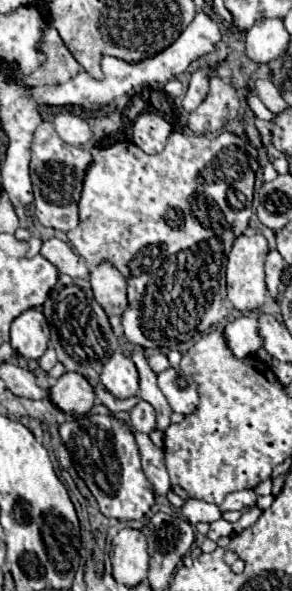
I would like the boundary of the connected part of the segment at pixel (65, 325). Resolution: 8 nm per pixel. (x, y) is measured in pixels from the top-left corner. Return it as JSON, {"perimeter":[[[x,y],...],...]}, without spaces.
{"perimeter":[[[60,275],[58,283],[54,285],[54,289],[50,291],[44,309],[42,309],[48,327],[50,327],[50,345],[56,349],[58,361],[74,373],[80,373],[86,377],[86,381],[94,387],[96,397],[102,401],[102,405],[106,405],[112,413],[118,411],[130,411],[140,399],[138,397],[130,397],[130,399],[116,399],[112,397],[104,385],[100,383],[100,365],[102,365],[102,357],[110,355],[110,335],[112,327],[108,323],[108,317],[104,313],[104,309],[94,301],[94,295],[90,293],[90,283],[86,281],[86,289],[82,285],[78,285],[78,281],[74,277],[68,275]]]}

